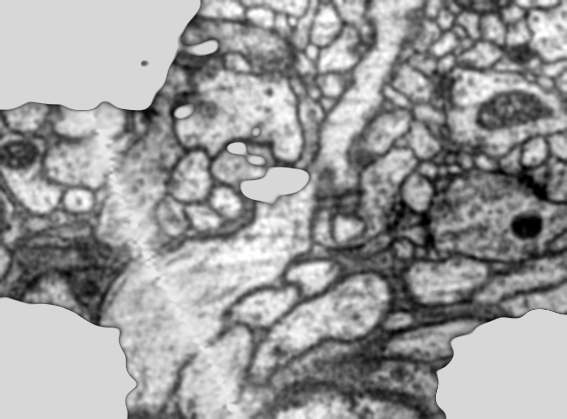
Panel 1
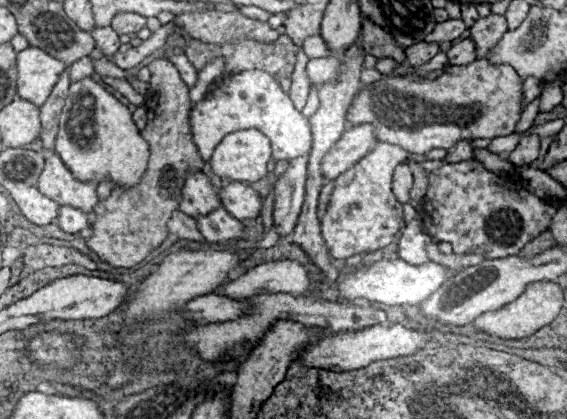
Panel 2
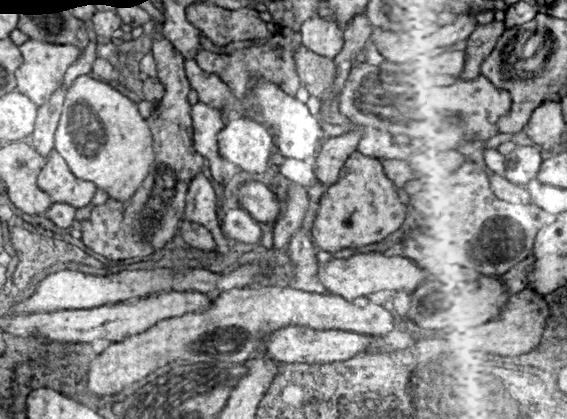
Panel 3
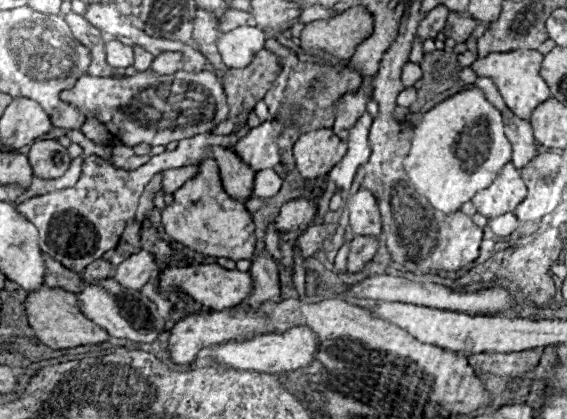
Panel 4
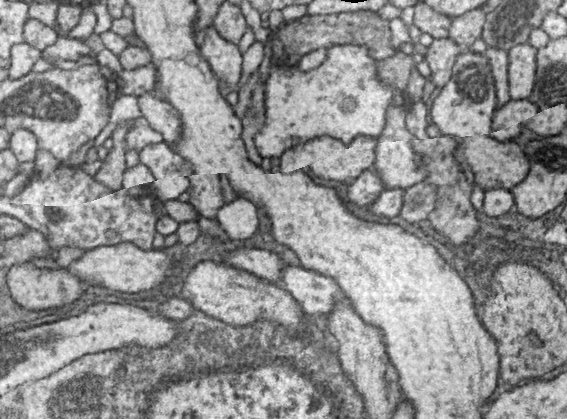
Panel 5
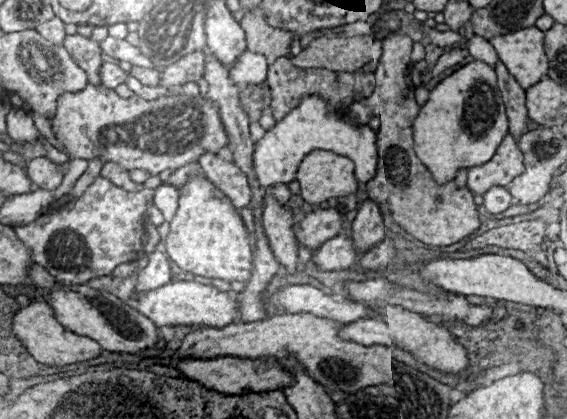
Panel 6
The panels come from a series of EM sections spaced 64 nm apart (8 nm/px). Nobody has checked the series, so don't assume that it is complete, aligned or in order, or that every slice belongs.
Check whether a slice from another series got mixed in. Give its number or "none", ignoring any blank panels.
none

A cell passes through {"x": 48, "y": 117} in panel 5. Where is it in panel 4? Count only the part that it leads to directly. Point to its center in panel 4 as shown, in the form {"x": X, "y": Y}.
{"x": 149, "y": 109}

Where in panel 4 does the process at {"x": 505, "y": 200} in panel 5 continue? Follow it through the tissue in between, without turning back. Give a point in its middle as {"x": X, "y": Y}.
{"x": 503, "y": 226}

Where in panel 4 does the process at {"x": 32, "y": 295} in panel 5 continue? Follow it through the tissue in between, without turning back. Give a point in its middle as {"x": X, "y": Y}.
{"x": 56, "y": 317}

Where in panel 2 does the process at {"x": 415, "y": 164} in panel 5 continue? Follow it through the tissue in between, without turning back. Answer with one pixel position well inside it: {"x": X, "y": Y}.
{"x": 197, "y": 199}

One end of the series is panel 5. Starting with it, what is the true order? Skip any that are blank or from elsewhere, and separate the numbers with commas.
5, 1, 2, 6, 3, 4

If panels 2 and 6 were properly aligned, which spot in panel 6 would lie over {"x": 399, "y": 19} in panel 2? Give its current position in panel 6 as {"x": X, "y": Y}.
{"x": 170, "y": 41}

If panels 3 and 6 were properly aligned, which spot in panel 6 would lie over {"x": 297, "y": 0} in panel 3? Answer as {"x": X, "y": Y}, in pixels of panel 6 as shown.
{"x": 271, "y": 31}

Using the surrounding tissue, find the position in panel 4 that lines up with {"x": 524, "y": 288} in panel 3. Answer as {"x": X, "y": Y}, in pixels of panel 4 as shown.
{"x": 43, "y": 279}

